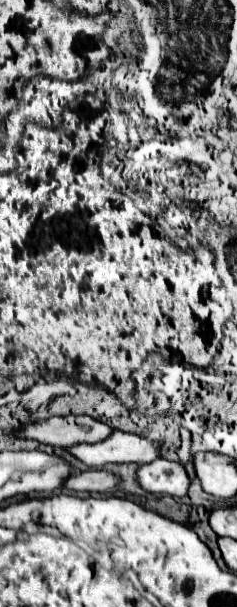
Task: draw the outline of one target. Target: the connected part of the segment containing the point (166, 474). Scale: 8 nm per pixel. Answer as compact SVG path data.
M158 459L154 463L146 463L138 469L138 483L148 493L184 497L190 487L190 477L182 463Z

